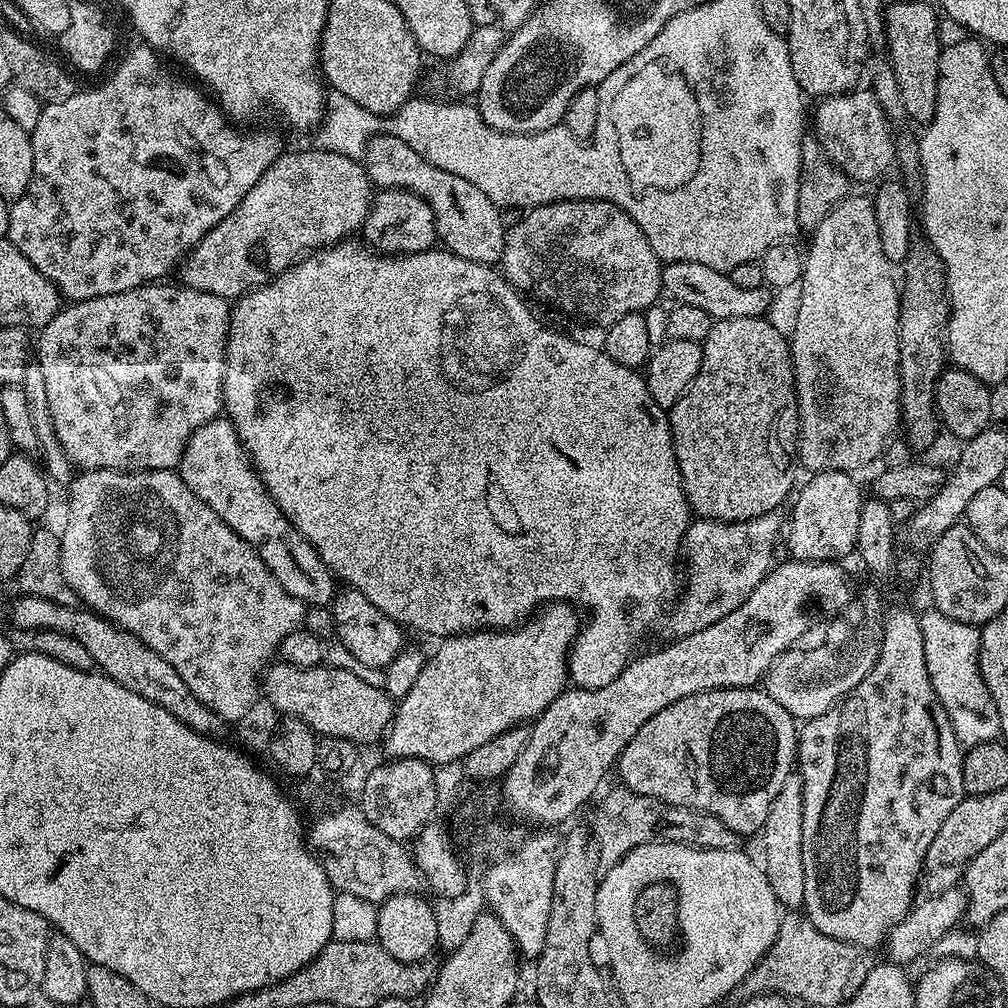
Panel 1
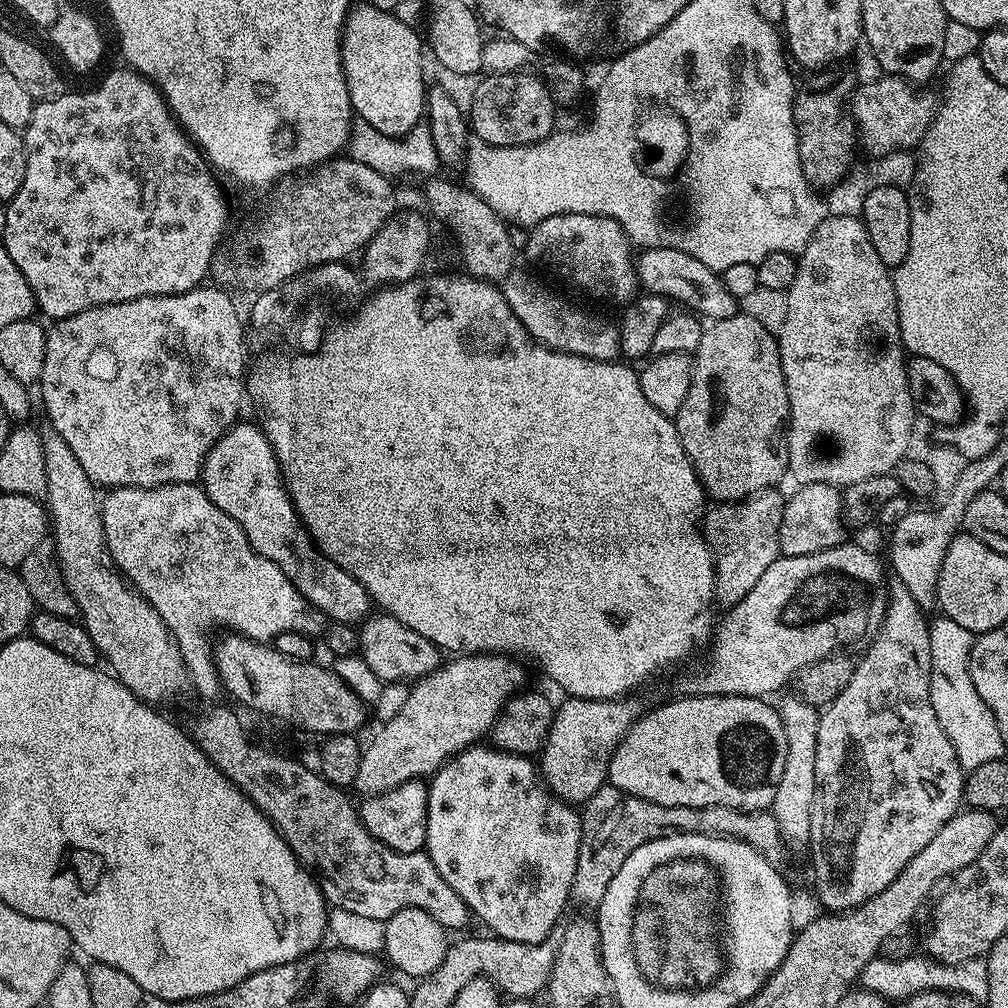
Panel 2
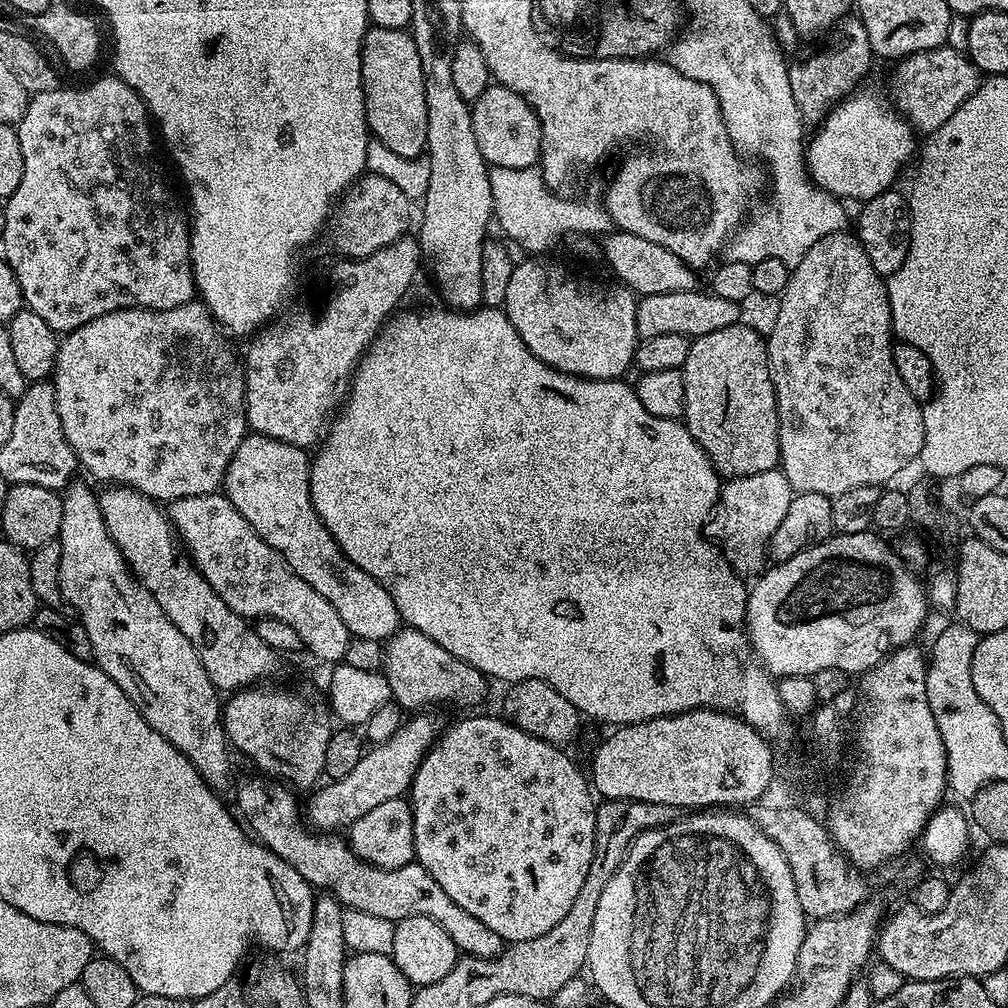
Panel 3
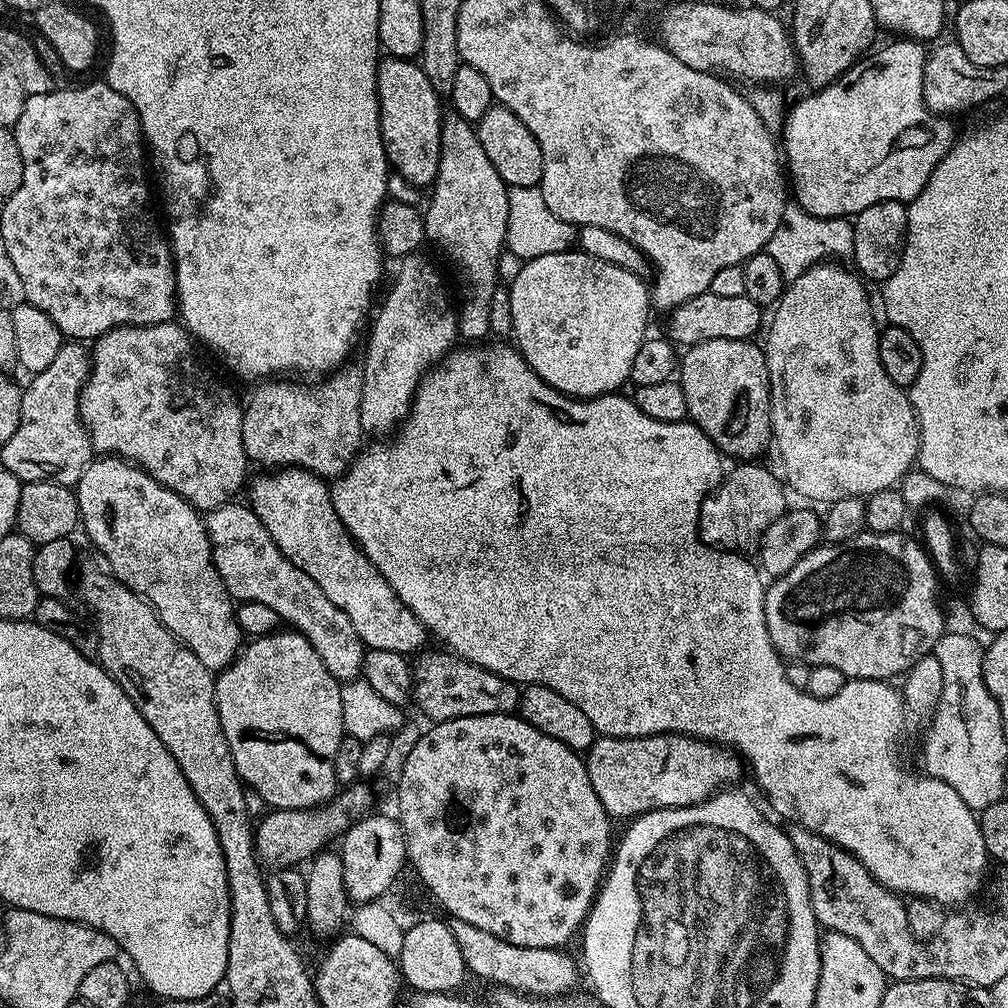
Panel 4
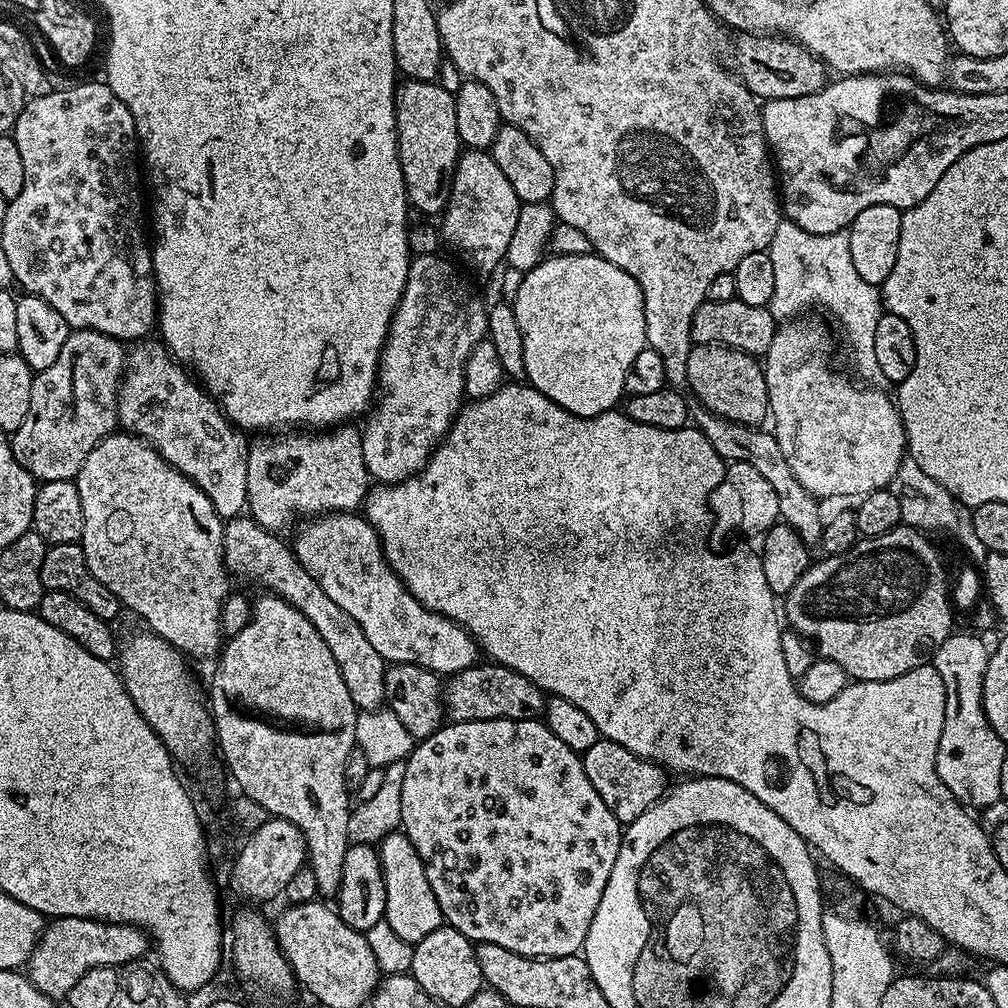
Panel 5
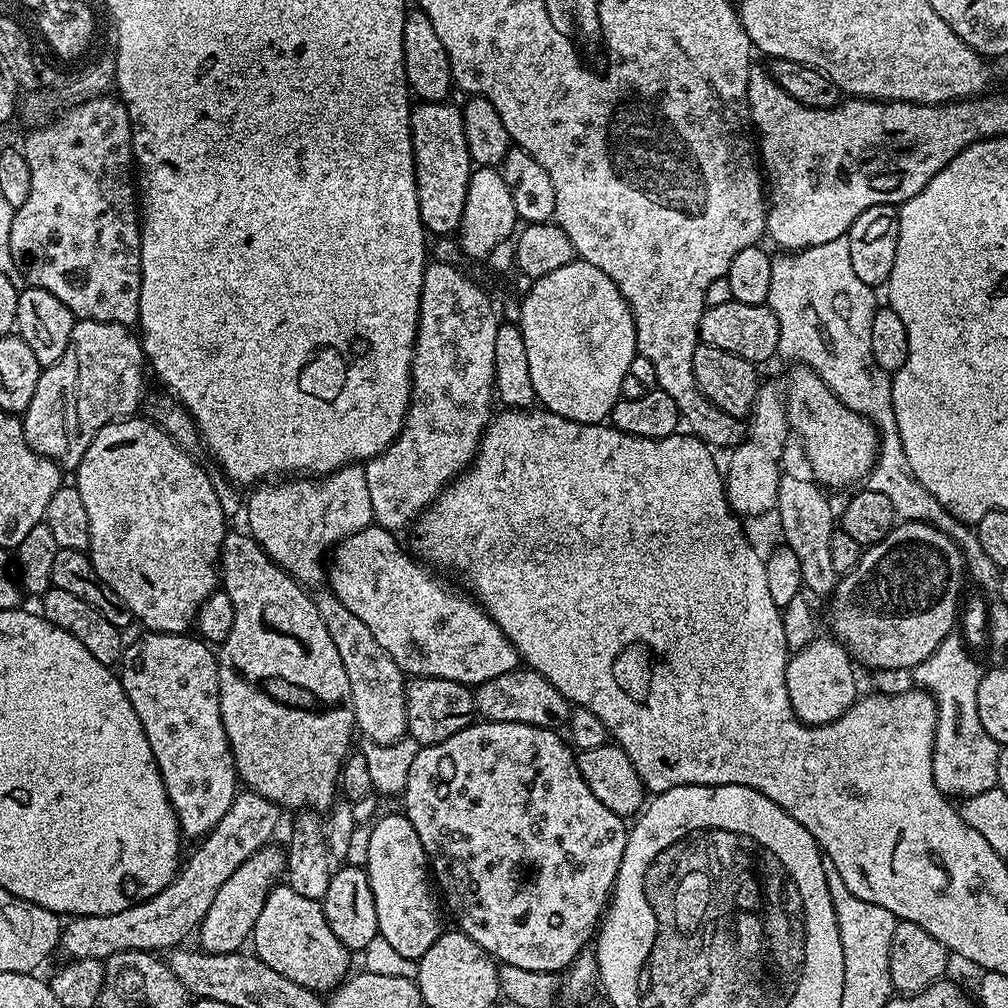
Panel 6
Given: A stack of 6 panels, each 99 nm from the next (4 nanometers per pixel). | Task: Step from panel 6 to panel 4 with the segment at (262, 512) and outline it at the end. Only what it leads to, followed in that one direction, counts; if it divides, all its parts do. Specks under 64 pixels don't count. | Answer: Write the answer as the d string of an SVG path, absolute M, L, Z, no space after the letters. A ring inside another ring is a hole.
M349 363L347 366L341 366L331 373L327 378L321 379L319 382L304 382L308 384L287 384L287 379L272 378L267 382L260 382L255 385L256 388L252 392L252 397L246 400L243 405L244 417L242 418L242 446L246 450L249 461L253 465L261 464L264 470L279 470L281 468L304 468L308 472L312 472L315 476L321 478L339 478L344 475L344 471L352 465L352 461L356 459L357 452L361 451L360 436L364 432L364 427L360 421L360 411L362 410L362 386L364 385L364 370L359 363Z

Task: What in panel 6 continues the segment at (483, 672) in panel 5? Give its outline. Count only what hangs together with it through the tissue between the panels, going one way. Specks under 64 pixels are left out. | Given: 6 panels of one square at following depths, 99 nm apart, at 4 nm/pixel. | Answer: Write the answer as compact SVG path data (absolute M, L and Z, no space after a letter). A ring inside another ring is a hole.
M518 666L506 674L498 674L498 678L490 678L490 682L475 689L474 695L477 713L488 722L514 722L553 730L563 729L568 723L568 699L558 694L558 689L550 686L542 674L527 666Z

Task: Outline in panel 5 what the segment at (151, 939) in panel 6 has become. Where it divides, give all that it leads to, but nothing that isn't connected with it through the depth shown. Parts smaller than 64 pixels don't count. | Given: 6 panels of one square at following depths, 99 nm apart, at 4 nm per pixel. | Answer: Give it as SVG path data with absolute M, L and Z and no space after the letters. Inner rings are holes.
M57 916L45 927L26 965L26 975L42 994L60 1002L68 997L74 982L95 968L116 968L147 957L148 933L132 924L107 924L104 920L87 920L77 916Z

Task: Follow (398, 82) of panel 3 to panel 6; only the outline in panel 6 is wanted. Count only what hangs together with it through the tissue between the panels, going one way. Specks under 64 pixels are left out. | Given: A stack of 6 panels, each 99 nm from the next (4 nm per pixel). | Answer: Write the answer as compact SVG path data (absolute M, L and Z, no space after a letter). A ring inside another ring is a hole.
M420 102L412 110L412 145L416 167L418 210L433 237L452 236L462 222L467 184L474 171L466 146L464 113L452 102Z

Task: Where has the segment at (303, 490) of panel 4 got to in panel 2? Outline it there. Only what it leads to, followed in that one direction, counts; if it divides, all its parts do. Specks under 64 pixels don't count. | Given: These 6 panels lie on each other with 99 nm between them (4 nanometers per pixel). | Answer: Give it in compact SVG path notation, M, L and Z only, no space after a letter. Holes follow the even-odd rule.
M237 422L214 442L204 459L200 480L210 502L242 526L250 546L254 546L262 558L270 558L270 562L294 582L298 594L310 601L325 618L337 624L356 626L369 615L368 591L358 578L346 574L338 562L326 558L326 554L316 547L288 496L274 450L266 434L255 423Z

